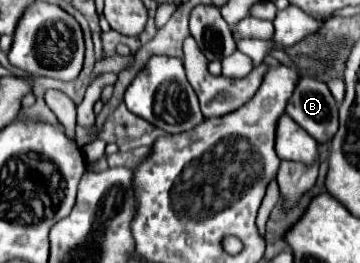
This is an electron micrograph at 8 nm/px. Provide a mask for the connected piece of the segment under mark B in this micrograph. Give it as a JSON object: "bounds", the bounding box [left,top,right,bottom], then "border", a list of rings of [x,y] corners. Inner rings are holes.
{"bounds":[285,77,337,143],"border":[[[303,77],[285,107],[285,113],[301,125],[313,139],[327,143],[337,133],[337,101],[323,81]]]}

